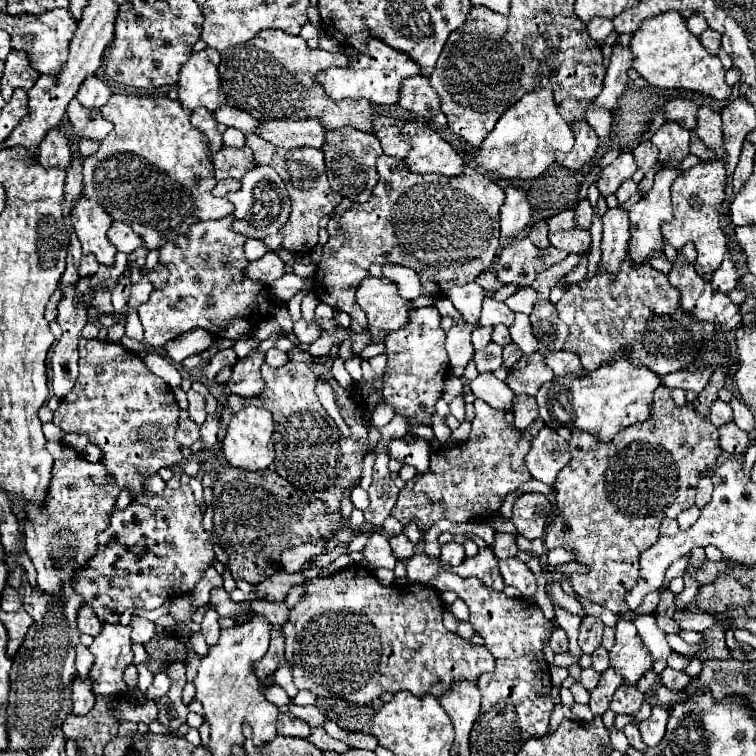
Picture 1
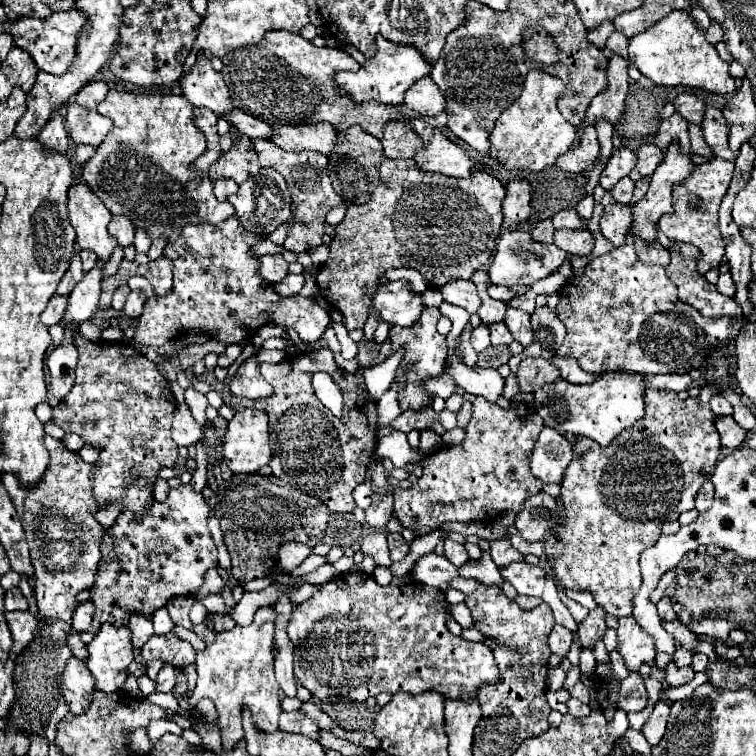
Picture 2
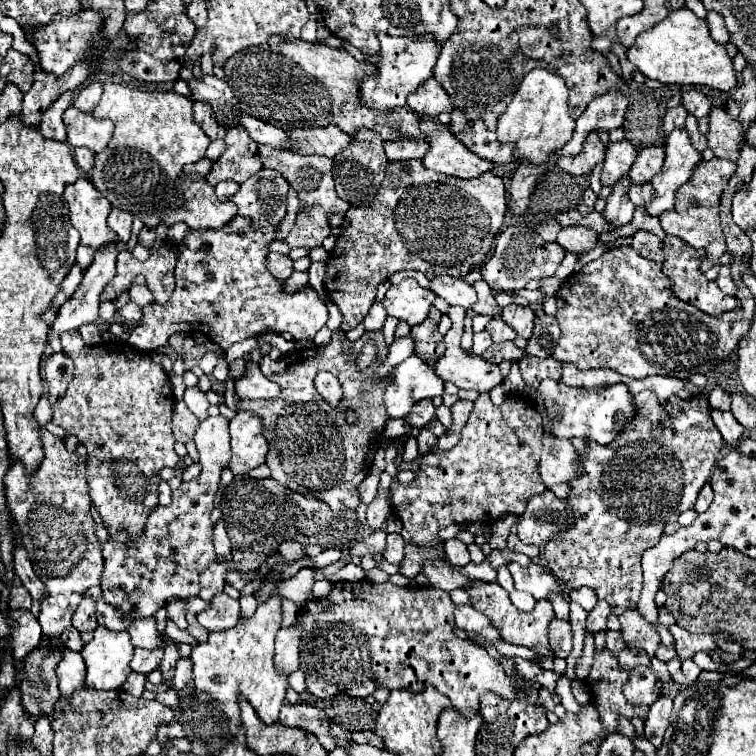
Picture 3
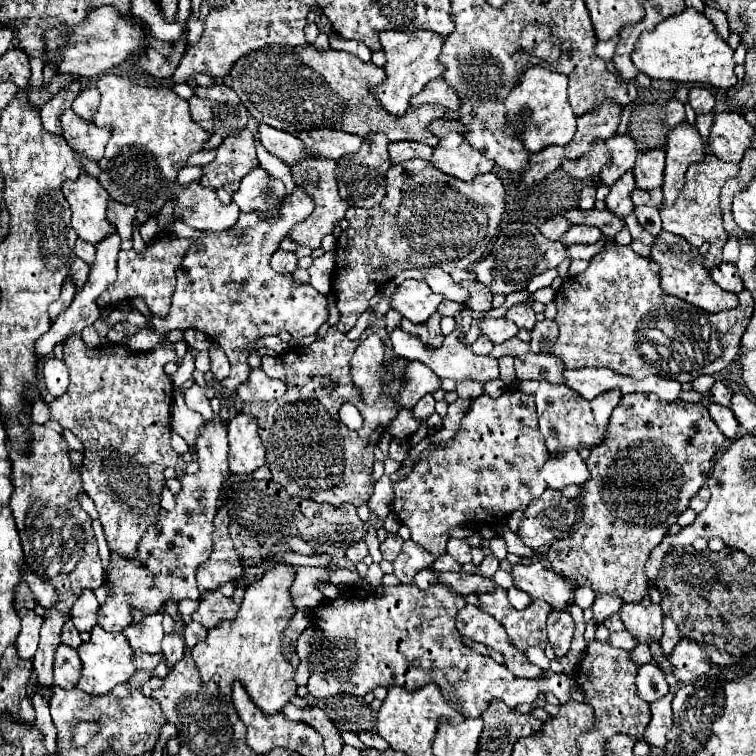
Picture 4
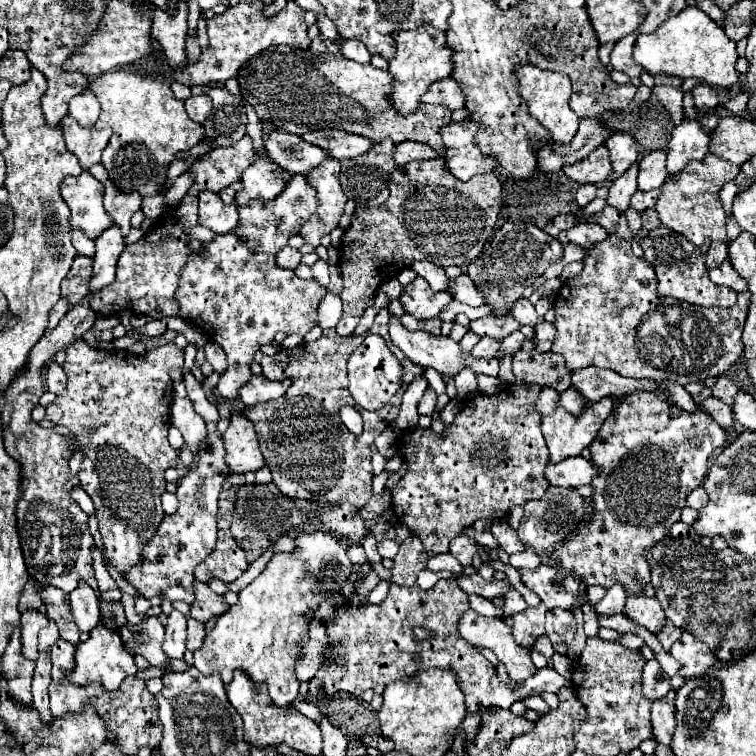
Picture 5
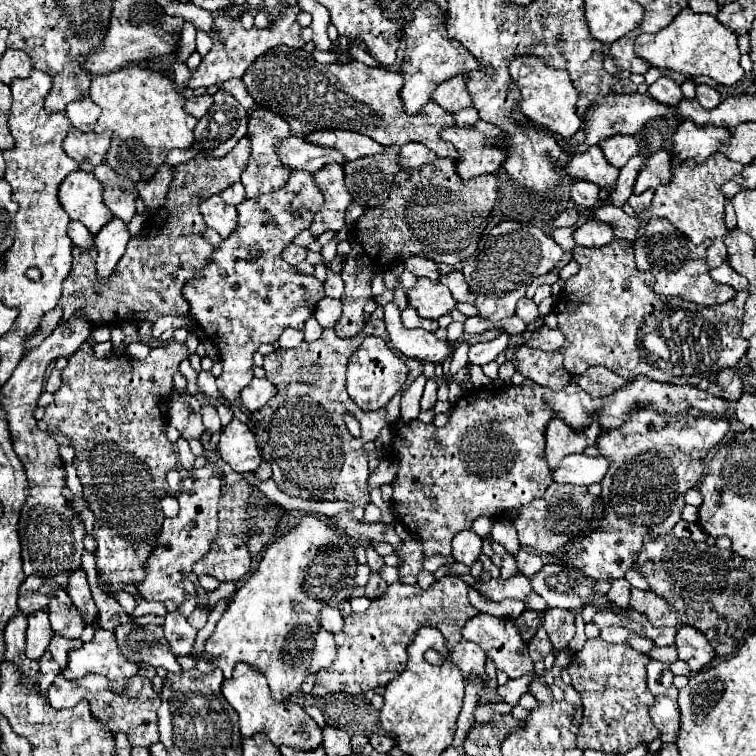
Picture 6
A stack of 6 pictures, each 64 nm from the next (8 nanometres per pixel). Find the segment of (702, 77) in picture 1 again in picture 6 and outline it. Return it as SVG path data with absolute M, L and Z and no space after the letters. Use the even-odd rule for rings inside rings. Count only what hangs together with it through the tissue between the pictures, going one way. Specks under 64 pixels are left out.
M684 8L664 30L656 34L640 34L636 38L636 54L648 60L654 68L676 70L684 76L708 76L724 86L732 86L744 76L744 70L740 68L736 32L718 22L714 16L696 14L690 8Z

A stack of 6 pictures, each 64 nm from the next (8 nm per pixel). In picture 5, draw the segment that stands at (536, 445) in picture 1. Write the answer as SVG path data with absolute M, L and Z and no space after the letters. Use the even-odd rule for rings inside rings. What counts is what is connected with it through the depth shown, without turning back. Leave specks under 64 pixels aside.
M572 456L558 464L546 466L546 478L554 486L578 488L578 486L590 484L596 476L600 476L600 466L592 464L582 456Z

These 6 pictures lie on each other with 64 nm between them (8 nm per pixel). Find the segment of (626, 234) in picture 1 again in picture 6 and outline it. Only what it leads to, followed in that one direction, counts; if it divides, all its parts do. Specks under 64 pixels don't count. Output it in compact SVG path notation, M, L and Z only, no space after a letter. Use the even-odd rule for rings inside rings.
M636 154L636 156L632 156L632 158L626 162L624 170L620 170L620 176L618 176L618 180L616 180L616 186L614 186L612 194L610 194L610 200L612 200L614 206L622 206L622 204L630 198L632 186L634 186L634 182L636 182L636 176L638 176L642 164L644 164L644 156L642 156L642 154Z

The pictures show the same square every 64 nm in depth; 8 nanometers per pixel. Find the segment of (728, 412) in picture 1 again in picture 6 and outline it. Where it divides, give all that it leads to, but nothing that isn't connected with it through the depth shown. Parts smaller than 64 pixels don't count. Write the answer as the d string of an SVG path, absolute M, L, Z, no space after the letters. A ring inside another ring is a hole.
M724 368L718 374L718 382L722 384L724 400L738 400L742 396L742 372L736 368Z

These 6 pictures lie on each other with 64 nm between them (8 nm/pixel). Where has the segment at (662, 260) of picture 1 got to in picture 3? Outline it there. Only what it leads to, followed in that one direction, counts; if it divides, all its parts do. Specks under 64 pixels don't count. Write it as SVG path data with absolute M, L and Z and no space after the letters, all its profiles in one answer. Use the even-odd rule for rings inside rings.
M638 230L634 232L632 236L632 248L642 256L642 258L648 258L648 260L656 260L660 262L662 260L662 250L660 250L660 238L646 232L646 230Z

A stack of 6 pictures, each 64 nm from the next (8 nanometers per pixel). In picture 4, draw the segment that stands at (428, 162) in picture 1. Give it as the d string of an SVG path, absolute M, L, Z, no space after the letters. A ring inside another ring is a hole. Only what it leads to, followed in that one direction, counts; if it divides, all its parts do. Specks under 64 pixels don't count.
M436 120L430 126L430 132L440 138L440 144L434 150L432 164L442 172L460 178L472 180L478 174L492 170L494 162L484 158L476 148L472 148L464 136L464 124L458 120Z

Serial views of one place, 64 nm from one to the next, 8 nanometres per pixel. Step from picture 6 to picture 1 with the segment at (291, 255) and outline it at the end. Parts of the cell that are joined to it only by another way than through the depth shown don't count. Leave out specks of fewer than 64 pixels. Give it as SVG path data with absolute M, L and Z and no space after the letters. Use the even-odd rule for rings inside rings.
M266 252L260 260L254 260L248 266L248 274L252 274L252 278L256 278L258 282L272 284L274 280L284 276L284 266L286 264L280 260L276 252Z

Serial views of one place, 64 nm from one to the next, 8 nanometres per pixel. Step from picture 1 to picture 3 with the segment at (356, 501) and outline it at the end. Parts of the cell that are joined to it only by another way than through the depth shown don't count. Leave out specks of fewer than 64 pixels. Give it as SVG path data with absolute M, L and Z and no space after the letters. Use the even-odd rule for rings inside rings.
M372 468L370 474L364 478L364 482L360 484L360 498L364 504L370 504L374 500L376 490L378 490L378 482L380 482L380 474L382 474L380 468Z

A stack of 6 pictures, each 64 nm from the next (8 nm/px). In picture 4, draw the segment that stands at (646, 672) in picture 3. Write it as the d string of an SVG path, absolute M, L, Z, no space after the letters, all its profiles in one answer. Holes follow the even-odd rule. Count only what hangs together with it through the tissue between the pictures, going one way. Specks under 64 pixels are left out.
M648 662L648 664L640 666L638 676L636 676L636 686L638 686L640 698L644 698L646 702L660 700L668 694L666 674L654 662Z

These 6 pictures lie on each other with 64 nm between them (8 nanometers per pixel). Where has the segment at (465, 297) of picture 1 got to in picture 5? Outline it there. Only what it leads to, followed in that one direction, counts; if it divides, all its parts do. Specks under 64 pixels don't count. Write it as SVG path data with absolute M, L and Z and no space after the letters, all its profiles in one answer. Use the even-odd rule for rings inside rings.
M418 260L418 262L412 262L410 266L418 276L422 276L430 286L432 290L448 290L446 284L448 284L448 278L444 274L444 268L428 262L428 260Z

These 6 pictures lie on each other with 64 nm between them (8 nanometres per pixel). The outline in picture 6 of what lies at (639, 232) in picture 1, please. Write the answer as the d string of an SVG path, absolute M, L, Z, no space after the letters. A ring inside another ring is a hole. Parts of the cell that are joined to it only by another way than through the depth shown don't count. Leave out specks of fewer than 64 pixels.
M684 120L674 134L674 150L680 160L694 158L696 162L704 162L704 158L720 152L722 144L730 142L732 136L728 130L720 128L698 128L692 120Z

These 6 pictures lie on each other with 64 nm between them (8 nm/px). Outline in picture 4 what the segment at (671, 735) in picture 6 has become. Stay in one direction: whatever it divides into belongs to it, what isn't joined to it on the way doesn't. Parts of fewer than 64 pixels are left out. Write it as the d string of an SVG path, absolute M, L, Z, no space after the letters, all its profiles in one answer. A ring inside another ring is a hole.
M668 692L664 698L650 704L652 720L650 720L648 730L646 730L646 742L652 744L652 746L664 748L666 742L668 742L666 734L672 728L672 708L670 708L672 698L674 698L674 694Z

